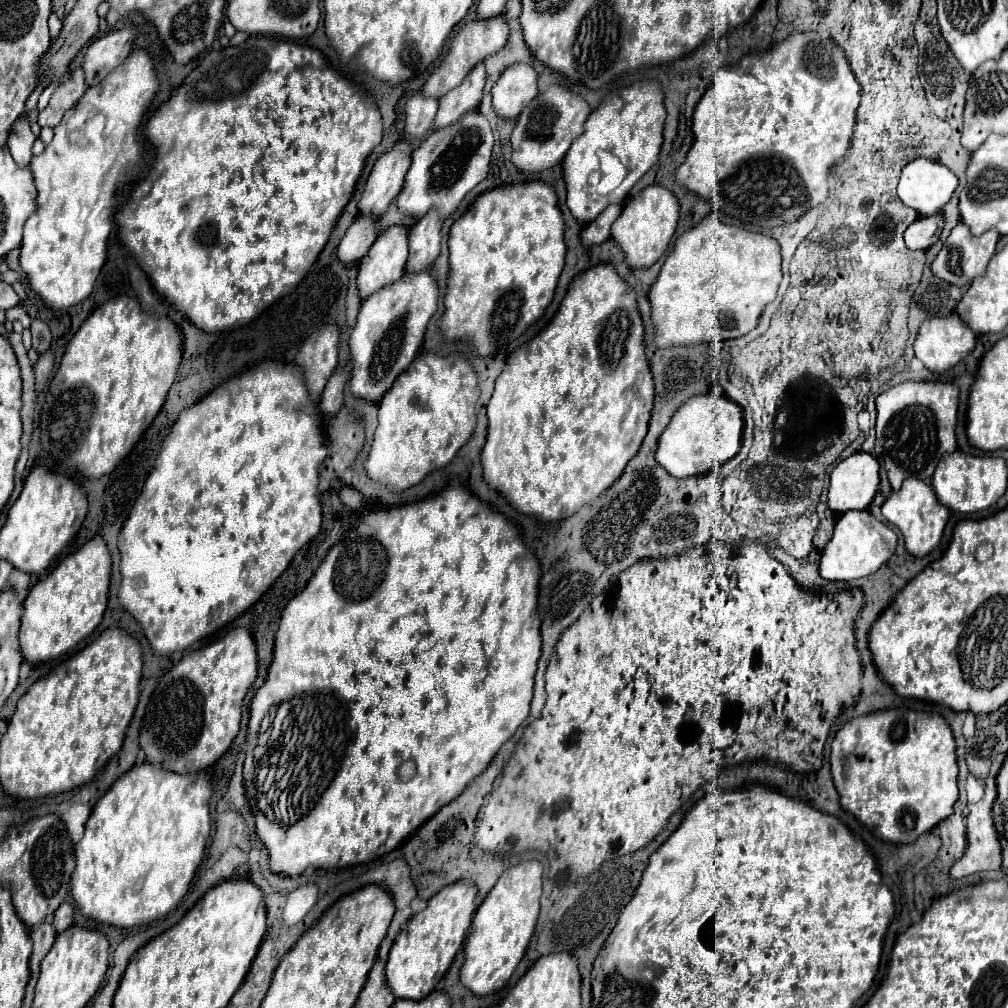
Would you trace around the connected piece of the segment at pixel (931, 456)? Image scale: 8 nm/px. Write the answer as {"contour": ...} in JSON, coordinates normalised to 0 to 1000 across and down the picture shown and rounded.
{"contour":[[[893,379],[869,395],[869,452],[877,458],[881,476],[893,486],[895,476],[923,476],[931,456],[946,448],[948,407],[952,387],[942,379]]]}

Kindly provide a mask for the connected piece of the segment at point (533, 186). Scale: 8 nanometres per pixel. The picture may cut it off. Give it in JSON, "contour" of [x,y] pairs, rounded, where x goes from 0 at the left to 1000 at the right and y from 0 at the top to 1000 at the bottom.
{"contour":[[[522,181],[490,187],[472,196],[470,212],[456,214],[446,226],[446,270],[440,294],[440,312],[435,317],[442,339],[462,335],[478,355],[492,353],[508,337],[516,335],[532,321],[550,296],[550,288],[560,266],[560,218],[554,208],[554,196],[542,181]]]}

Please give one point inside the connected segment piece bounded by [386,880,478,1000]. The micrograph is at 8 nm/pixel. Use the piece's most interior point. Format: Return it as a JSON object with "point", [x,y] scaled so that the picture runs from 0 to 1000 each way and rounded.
{"point":[420,944]}

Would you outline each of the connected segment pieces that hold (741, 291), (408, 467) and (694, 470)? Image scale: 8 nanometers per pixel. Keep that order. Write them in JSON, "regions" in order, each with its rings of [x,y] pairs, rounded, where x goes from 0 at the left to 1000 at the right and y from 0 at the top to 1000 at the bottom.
{"regions":[[[[698,216],[692,224],[671,236],[669,248],[659,258],[657,268],[643,290],[647,304],[647,321],[651,325],[651,343],[667,345],[696,339],[716,339],[742,331],[752,323],[758,304],[770,296],[774,278],[774,244],[768,236],[752,230],[742,230],[732,224],[716,222],[710,216]]],[[[415,351],[413,357],[407,361],[407,365],[395,373],[391,385],[387,385],[387,387],[383,389],[383,393],[375,399],[375,401],[377,401],[377,405],[375,405],[375,425],[373,425],[373,429],[371,429],[371,438],[369,438],[367,450],[365,450],[363,458],[361,458],[363,470],[365,470],[371,478],[375,478],[375,480],[387,484],[389,488],[399,488],[399,486],[403,486],[403,484],[407,484],[407,482],[419,478],[427,468],[431,468],[431,466],[442,462],[442,460],[450,454],[450,450],[452,450],[452,448],[464,438],[464,435],[468,433],[468,427],[470,427],[470,421],[472,421],[472,409],[470,409],[470,407],[472,407],[472,403],[474,403],[474,391],[476,391],[476,389],[474,389],[474,373],[472,373],[472,369],[468,367],[468,363],[464,361],[464,357],[462,357],[460,353],[456,353],[456,351],[452,351],[452,353]]],[[[708,389],[688,393],[669,409],[665,421],[657,429],[653,437],[651,456],[669,474],[700,470],[730,452],[736,440],[736,427],[738,427],[736,405],[730,399],[726,399],[718,391]]]]}

